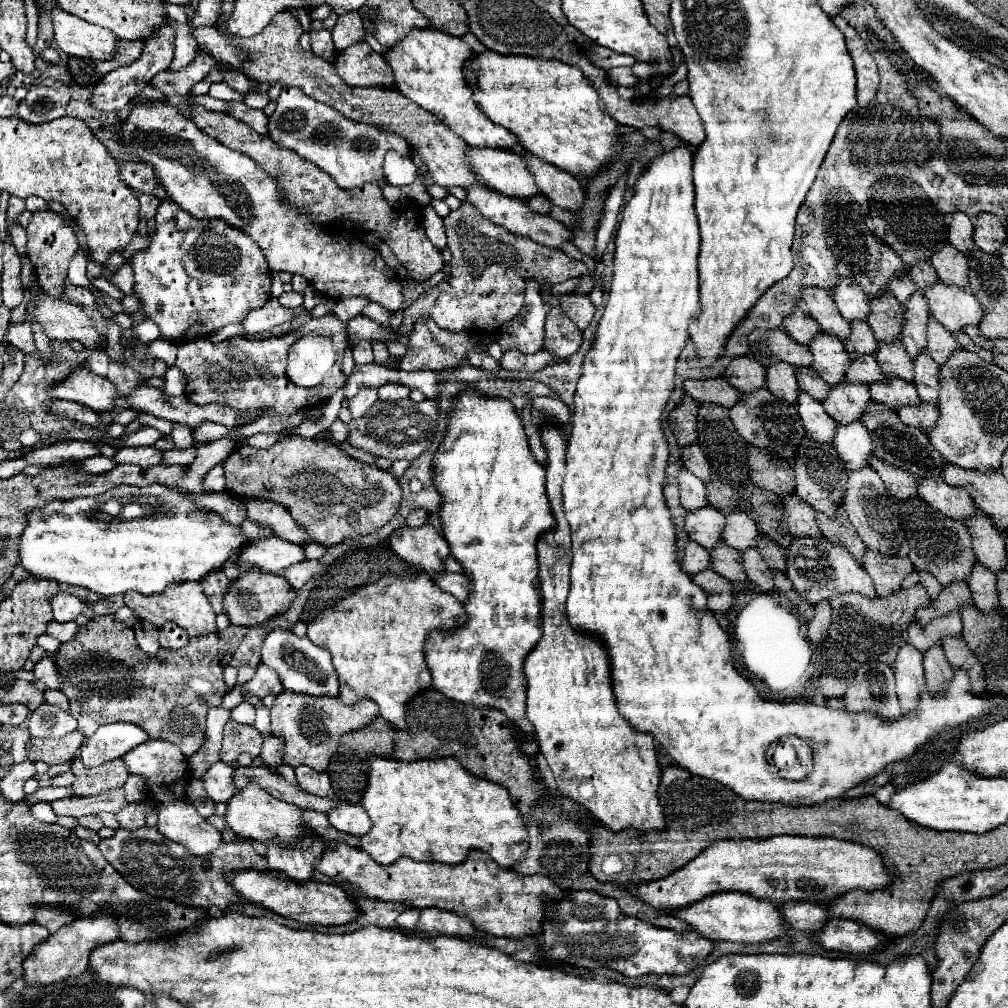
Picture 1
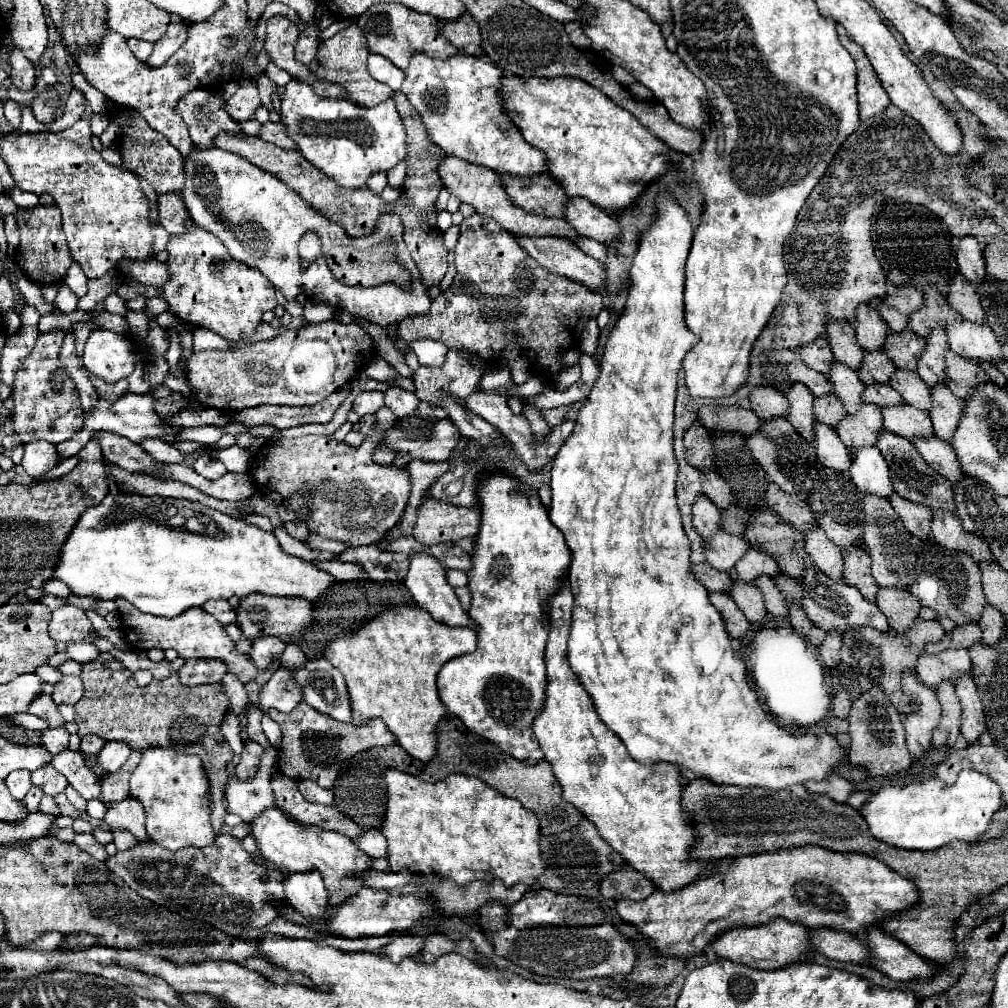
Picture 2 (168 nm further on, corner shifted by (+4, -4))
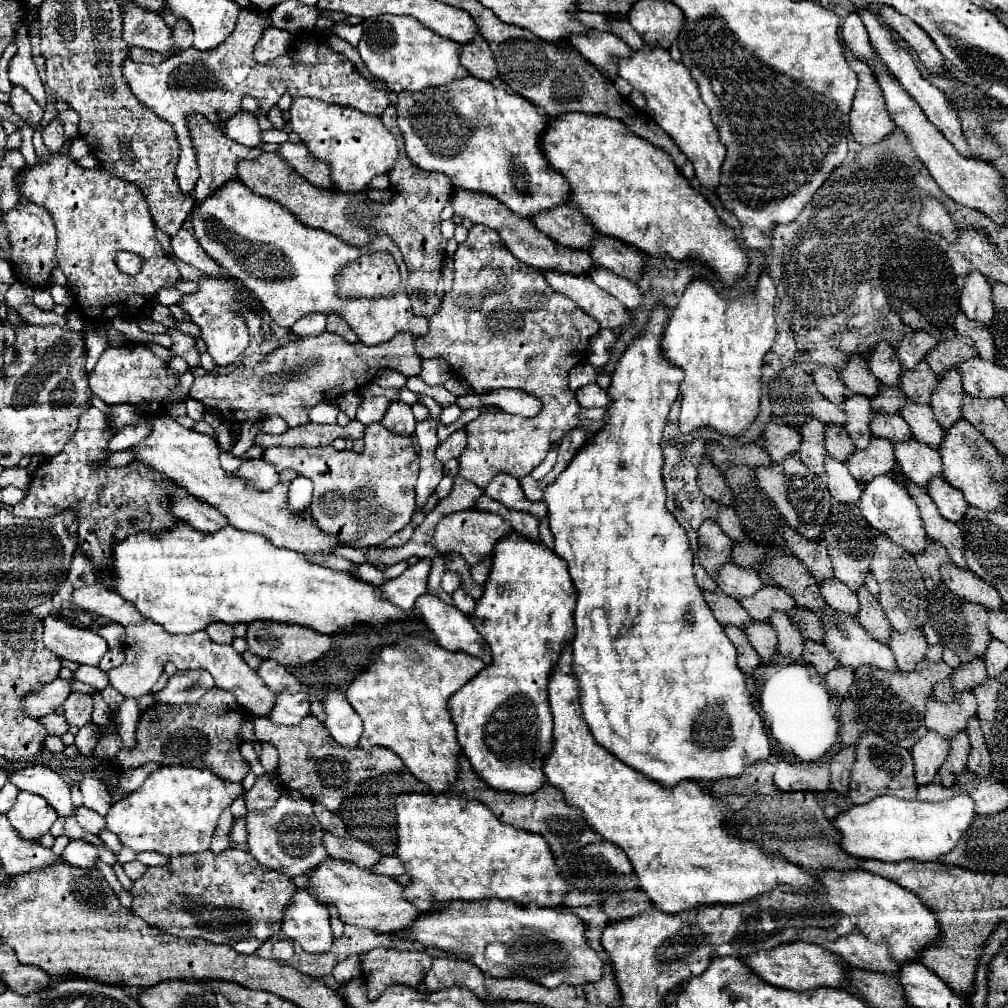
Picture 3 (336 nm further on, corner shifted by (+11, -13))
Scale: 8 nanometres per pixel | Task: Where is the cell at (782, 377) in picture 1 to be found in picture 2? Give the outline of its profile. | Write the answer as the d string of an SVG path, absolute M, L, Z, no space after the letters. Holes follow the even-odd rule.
M791 384L785 392L785 398L789 400L787 420L805 440L813 440L813 394L803 384Z

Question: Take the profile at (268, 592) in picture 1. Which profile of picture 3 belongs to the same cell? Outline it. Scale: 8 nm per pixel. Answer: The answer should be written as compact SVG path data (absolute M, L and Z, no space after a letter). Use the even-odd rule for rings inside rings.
M256 621L248 625L248 649L258 655L260 659L274 659L278 665L284 667L300 667L316 663L332 649L332 639L328 635L320 635L308 627L290 625L287 623L274 623L270 621Z

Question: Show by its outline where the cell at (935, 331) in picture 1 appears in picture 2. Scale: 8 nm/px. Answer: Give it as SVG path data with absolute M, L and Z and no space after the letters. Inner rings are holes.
M951 350L945 352L945 382L955 396L967 398L969 390L985 380L989 380L989 376L981 370L979 364L973 360L963 360L963 356Z

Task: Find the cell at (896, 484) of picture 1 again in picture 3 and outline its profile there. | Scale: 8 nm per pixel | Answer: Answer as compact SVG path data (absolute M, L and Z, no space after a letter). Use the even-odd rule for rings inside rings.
M928 541L928 549L926 549L922 555L916 557L916 563L918 563L918 567L922 569L922 573L924 573L924 577L926 577L926 589L928 589L930 593L934 593L934 591L940 587L940 583L942 583L940 565L950 563L948 553L944 551L942 545Z

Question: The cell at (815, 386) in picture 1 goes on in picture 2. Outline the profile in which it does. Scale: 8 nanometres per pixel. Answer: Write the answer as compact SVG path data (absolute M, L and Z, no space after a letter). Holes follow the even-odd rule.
M835 394L829 396L815 396L815 418L827 426L835 426L845 416L843 404L837 400Z

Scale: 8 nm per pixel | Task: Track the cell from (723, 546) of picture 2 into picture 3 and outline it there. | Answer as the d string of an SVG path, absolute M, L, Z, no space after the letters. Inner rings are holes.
M726 563L714 579L718 583L718 589L734 599L752 597L752 593L758 593L764 587L758 573L738 567L736 563Z

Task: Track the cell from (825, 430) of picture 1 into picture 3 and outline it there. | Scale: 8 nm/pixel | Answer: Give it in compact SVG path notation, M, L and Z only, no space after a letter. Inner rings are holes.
M826 457L826 475L824 481L828 485L828 491L832 497L840 503L858 503L860 499L860 483L848 473L848 467L840 461L834 461L832 457Z

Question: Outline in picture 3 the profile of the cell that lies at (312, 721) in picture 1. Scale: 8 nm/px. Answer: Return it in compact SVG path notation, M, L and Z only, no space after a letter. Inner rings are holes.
M258 717L254 721L254 735L260 743L270 743L278 751L278 775L282 785L292 791L300 791L310 801L318 801L326 805L330 813L338 813L344 799L356 795L356 787L372 777L382 777L388 773L402 773L404 763L390 749L372 749L366 753L364 749L342 749L332 741L326 727L322 727L314 717L306 717L296 727L276 725L266 717Z

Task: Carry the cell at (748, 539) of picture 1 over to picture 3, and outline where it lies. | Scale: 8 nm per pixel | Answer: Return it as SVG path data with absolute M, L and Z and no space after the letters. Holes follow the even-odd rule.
M764 587L754 597L740 599L740 603L756 621L770 621L772 613L776 611L790 615L798 607L796 601L784 589L778 587Z

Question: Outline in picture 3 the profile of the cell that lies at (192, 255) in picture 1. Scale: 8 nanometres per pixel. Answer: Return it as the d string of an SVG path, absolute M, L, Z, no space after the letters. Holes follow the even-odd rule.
M204 277L198 283L198 293L196 295L188 295L184 297L184 301L180 303L182 309L186 309L192 317L192 321L202 329L202 339L210 349L212 359L220 365L226 367L230 363L234 363L244 349L248 347L250 335L248 335L248 327L244 323L244 319L240 315L234 313L234 309L242 309L246 307L242 303L244 293L240 291L240 281L236 279L214 279L214 277Z

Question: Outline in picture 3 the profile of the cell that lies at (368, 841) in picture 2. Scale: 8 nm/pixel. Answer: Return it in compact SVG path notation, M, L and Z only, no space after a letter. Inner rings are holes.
M382 857L374 867L372 871L376 875L386 875L386 877L398 877L404 873L404 863L398 859L398 857Z

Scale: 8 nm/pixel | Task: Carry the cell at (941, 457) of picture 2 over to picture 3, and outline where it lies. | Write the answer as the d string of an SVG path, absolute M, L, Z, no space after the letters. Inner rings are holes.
M936 477L930 485L930 497L936 503L936 507L940 509L942 517L952 521L952 523L960 523L964 519L964 513L968 509L968 503L964 501L964 495L960 491L956 491L952 485L948 485L946 481L942 481L942 477Z

